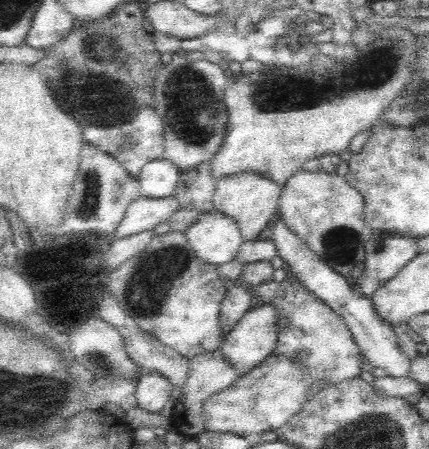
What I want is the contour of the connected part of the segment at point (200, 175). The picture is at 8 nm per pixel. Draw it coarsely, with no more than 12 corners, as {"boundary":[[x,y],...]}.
{"boundary":[[209,161],[180,170],[180,209],[209,212],[216,178]]}

